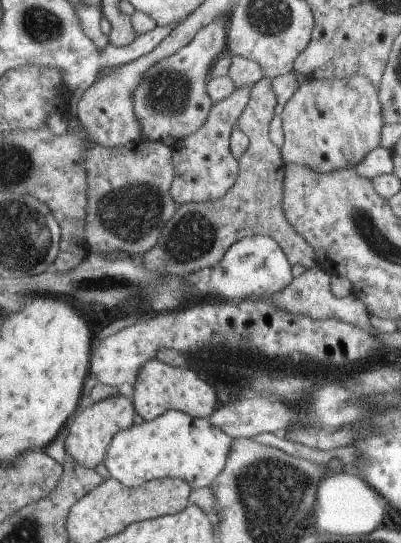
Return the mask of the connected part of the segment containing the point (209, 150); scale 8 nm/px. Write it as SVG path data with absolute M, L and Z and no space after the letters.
M238 88L224 102L216 102L208 122L192 136L178 140L174 144L174 164L176 164L176 182L172 194L178 206L214 202L224 198L238 182L238 158L232 154L232 136L240 122L240 116L248 108L250 88Z

